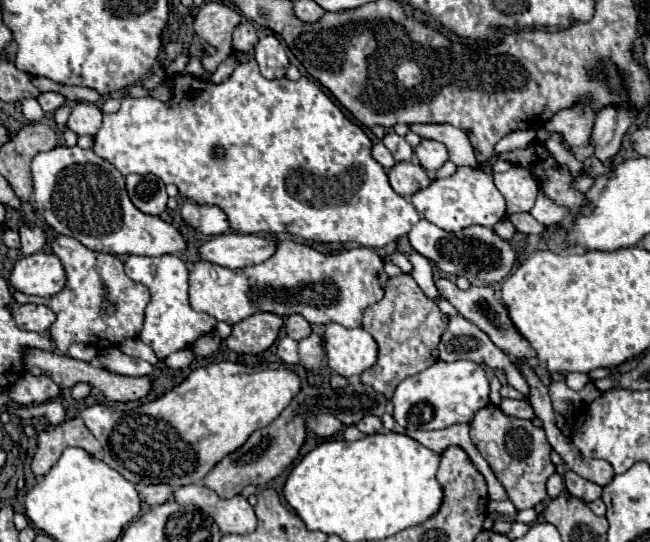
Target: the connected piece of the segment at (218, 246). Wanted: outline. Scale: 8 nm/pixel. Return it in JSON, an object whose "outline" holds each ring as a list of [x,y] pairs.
{"outline":[[[219,234],[201,246],[201,260],[237,270],[251,264],[261,264],[275,254],[279,246],[277,236],[257,236],[257,234]]]}

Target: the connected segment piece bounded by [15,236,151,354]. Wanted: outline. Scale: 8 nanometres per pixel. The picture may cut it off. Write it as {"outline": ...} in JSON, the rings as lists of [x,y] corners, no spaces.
{"outline":[[[57,236],[51,242],[51,250],[59,256],[61,264],[67,270],[67,286],[51,298],[15,292],[15,300],[19,304],[45,304],[55,312],[57,320],[51,324],[49,336],[55,342],[57,352],[67,354],[69,344],[75,342],[85,342],[93,348],[105,350],[119,346],[125,338],[137,338],[145,322],[145,308],[151,300],[147,286],[131,280],[117,256],[111,256],[107,252],[91,252],[71,236]]]}

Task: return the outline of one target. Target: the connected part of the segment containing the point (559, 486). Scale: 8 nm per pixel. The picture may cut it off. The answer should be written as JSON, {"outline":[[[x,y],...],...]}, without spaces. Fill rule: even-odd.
{"outline":[[[554,473],[546,483],[547,494],[550,498],[556,498],[565,489],[562,476]]]}

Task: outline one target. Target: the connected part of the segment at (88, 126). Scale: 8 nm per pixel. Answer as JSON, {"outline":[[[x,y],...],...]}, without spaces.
{"outline":[[[77,102],[73,106],[73,112],[69,116],[69,122],[67,126],[75,132],[75,134],[95,134],[99,130],[99,124],[101,124],[101,116],[103,112],[95,106],[95,104],[89,104],[89,102]]]}

